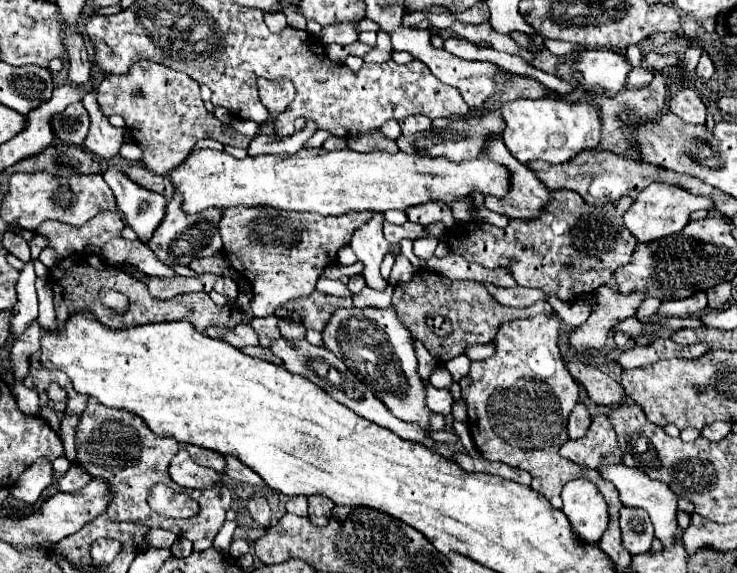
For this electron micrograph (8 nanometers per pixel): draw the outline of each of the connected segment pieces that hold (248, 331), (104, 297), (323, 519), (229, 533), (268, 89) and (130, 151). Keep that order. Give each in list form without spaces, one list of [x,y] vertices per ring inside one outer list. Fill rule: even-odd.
[[[237,325],[235,329],[209,327],[205,333],[207,333],[209,337],[213,337],[213,339],[227,341],[229,345],[233,345],[233,347],[237,347],[237,349],[243,349],[243,347],[247,347],[247,345],[259,345],[257,335],[255,335],[255,331],[251,329],[251,325]]]
[[[103,291],[101,293],[101,303],[107,305],[107,307],[113,307],[117,311],[125,311],[129,301],[125,299],[123,293],[117,293],[117,291]]]
[[[321,495],[309,497],[309,519],[313,525],[325,527],[329,523],[331,509],[333,509],[333,503],[329,499],[323,499]]]
[[[225,520],[222,528],[220,529],[219,533],[216,535],[213,547],[221,552],[222,554],[228,554],[230,545],[233,541],[233,533],[235,528],[237,527],[237,521],[234,520]]]
[[[257,79],[259,95],[263,97],[263,103],[271,103],[271,111],[281,113],[295,97],[295,89],[289,81],[267,81]]]
[[[127,143],[121,147],[121,157],[127,161],[141,161],[141,149],[135,143]]]

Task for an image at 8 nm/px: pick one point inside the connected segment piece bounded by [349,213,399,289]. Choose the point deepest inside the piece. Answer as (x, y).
(369, 243)

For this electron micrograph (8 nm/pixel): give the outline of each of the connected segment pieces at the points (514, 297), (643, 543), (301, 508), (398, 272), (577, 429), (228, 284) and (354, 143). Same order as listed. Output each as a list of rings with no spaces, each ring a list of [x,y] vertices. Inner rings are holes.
[[[483,283],[485,289],[489,289],[489,293],[501,301],[503,305],[511,305],[511,307],[525,307],[531,305],[539,299],[545,299],[545,293],[539,289],[527,289],[527,287],[513,287],[513,289],[499,289],[491,283]]]
[[[621,507],[621,537],[629,555],[649,551],[653,541],[653,525],[647,511]]]
[[[293,497],[293,499],[289,499],[287,511],[289,513],[297,513],[297,515],[307,515],[307,497]]]
[[[397,255],[389,283],[397,285],[397,283],[403,283],[403,281],[409,281],[409,277],[413,277],[413,273],[415,273],[415,269],[413,269],[411,261],[405,255]]]
[[[577,405],[571,415],[569,415],[569,423],[567,423],[567,435],[569,439],[581,439],[591,423],[591,415],[587,411],[585,405]]]
[[[219,277],[215,283],[215,291],[229,299],[237,299],[237,295],[239,295],[239,287],[231,277]]]
[[[369,131],[369,133],[357,135],[357,137],[349,139],[347,145],[349,145],[349,149],[355,149],[355,151],[371,151],[371,149],[381,149],[381,151],[389,151],[389,153],[399,151],[397,143],[383,137],[379,131]]]

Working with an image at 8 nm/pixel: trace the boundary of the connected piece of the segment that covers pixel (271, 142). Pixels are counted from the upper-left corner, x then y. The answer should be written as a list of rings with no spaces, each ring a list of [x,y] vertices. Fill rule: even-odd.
[[[307,121],[307,125],[297,131],[293,137],[279,137],[279,135],[259,135],[249,145],[249,155],[261,155],[261,153],[273,153],[273,155],[293,155],[297,153],[307,139],[317,131],[317,123]]]

